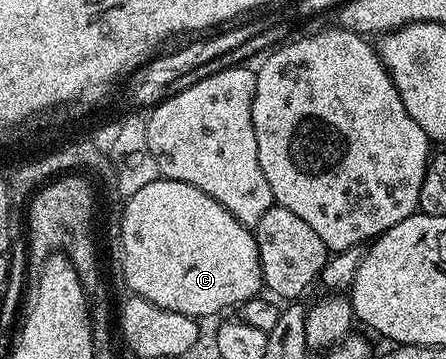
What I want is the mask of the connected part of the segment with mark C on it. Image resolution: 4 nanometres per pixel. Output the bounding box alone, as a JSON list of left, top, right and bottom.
[120,178,264,318]

